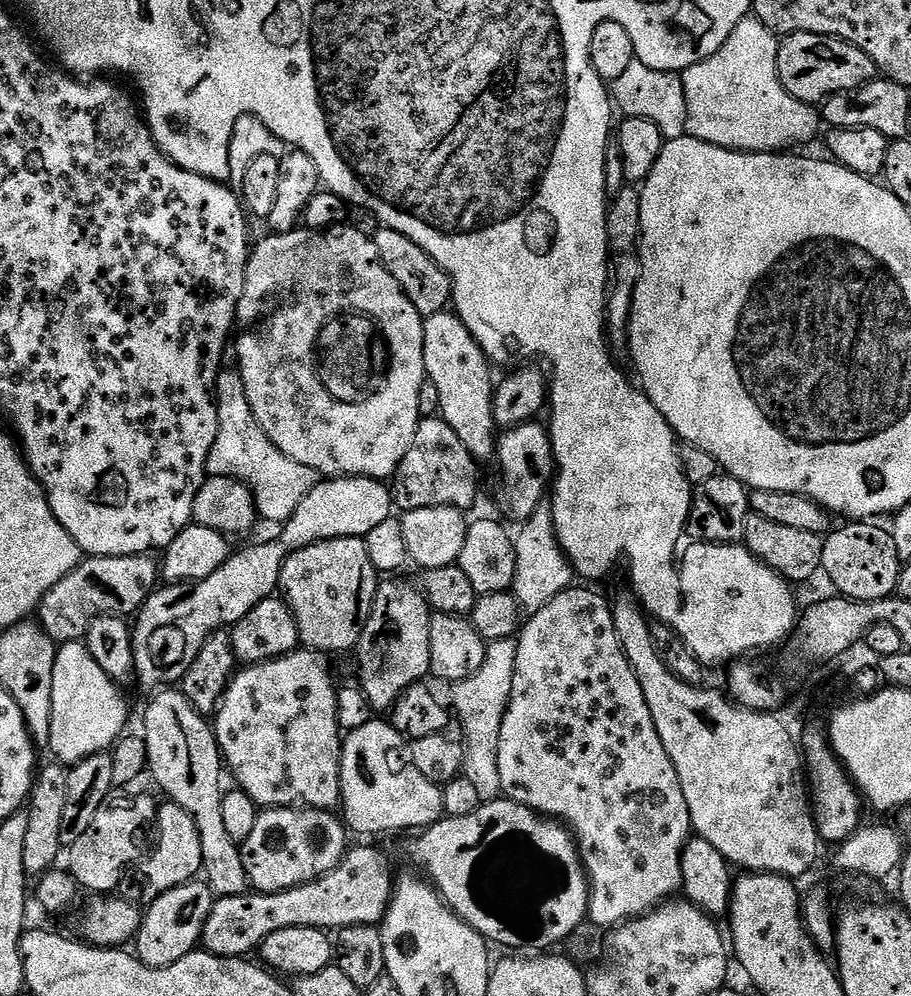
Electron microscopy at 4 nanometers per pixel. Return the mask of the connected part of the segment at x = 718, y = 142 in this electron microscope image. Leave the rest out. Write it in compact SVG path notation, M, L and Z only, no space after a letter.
M755 15L745 16L734 34L722 42L722 46L710 58L684 69L682 77L685 86L685 122L682 135L686 138L698 138L710 145L732 151L784 152L798 144L812 141L822 120L819 111L806 108L802 101L794 99L779 80L777 35L766 28Z

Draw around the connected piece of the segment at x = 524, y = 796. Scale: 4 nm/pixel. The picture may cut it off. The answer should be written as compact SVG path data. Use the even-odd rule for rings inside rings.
M565 587L562 592L553 598L556 602L556 622L552 622L552 610L546 606L531 615L532 626L525 625L517 639L518 648L516 666L514 670L512 692L500 730L497 746L497 770L501 793L509 800L524 805L537 813L556 819L575 830L577 849L580 854L584 871L588 874L590 895L588 898L588 914L591 923L596 923L600 930L608 930L608 920L614 922L614 916L629 914L628 908L642 908L651 906L654 896L660 896L667 901L673 894L681 891L684 879L682 878L682 858L684 845L690 839L692 819L690 810L686 806L686 798L682 794L682 786L678 782L678 774L674 770L674 762L670 762L670 754L665 750L662 740L654 726L653 714L649 703L642 693L641 683L634 674L633 667L625 656L625 645L619 640L615 622L613 622L613 607L611 603L594 602L594 594L588 588ZM534 752L556 752L556 788L538 784L534 776Z

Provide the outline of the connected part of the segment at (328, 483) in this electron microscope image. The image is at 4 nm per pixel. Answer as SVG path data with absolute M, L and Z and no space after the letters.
M370 476L335 477L323 481L324 484L315 483L312 490L305 496L299 505L296 515L298 522L297 549L304 549L324 541L338 539L338 537L365 538L382 522L390 518L394 512L393 503L390 501L390 490L387 486L372 480Z

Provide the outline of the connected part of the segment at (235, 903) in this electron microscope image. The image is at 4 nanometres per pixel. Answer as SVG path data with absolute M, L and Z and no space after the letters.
M353 847L335 869L325 871L308 884L299 884L282 893L247 890L240 896L219 897L206 918L202 948L215 956L248 958L266 938L270 938L270 934L290 926L325 930L353 928L359 924L376 926L388 913L393 891L392 864L387 854L376 848Z

